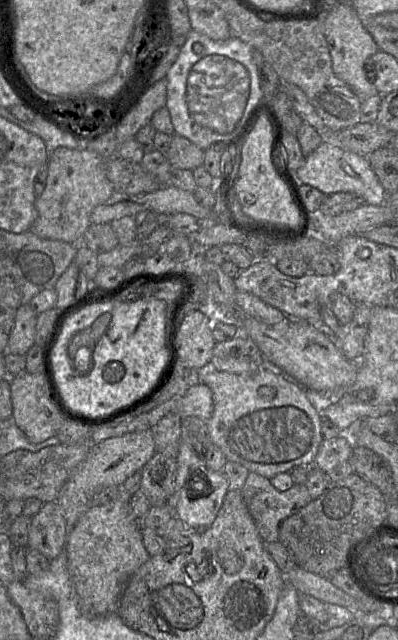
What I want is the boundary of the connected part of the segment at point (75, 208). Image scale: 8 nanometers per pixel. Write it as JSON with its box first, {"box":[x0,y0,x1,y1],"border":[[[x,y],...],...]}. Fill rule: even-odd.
{"box":[29,147,114,243],"border":[[[59,147],[50,153],[45,189],[36,198],[36,218],[29,230],[41,238],[81,243],[91,225],[92,211],[114,193],[105,173],[105,161],[101,155],[86,148]]]}

